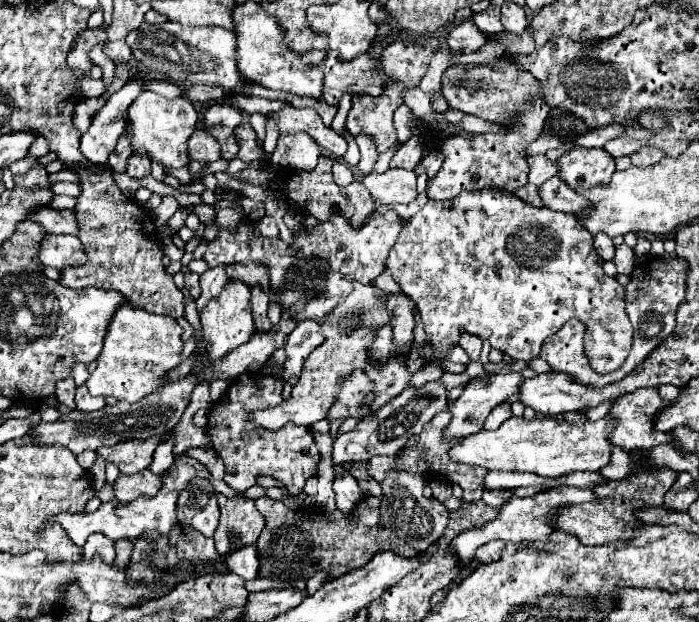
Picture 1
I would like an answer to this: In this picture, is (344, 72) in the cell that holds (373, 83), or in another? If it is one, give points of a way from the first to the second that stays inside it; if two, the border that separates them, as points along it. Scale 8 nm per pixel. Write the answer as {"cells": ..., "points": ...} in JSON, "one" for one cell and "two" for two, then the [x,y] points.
{"cells":"one","points":[[359,74]]}

